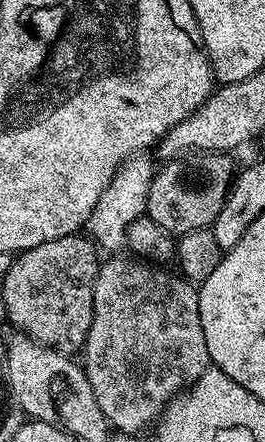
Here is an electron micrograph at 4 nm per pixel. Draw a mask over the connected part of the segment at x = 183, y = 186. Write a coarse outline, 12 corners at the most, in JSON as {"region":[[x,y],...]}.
{"region":[[228,153],[168,159],[145,214],[170,236],[212,227],[229,195]]}

